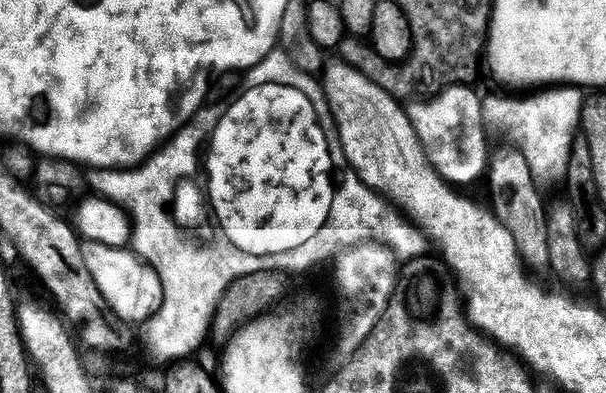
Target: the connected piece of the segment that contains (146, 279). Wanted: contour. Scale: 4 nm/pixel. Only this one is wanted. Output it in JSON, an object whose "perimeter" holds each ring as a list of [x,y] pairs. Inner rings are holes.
{"perimeter":[[[85,242],[83,249],[86,269],[90,269],[94,285],[98,285],[102,297],[108,302],[109,312],[124,325],[147,324],[164,300],[164,290],[155,271],[139,255],[122,247]]]}

